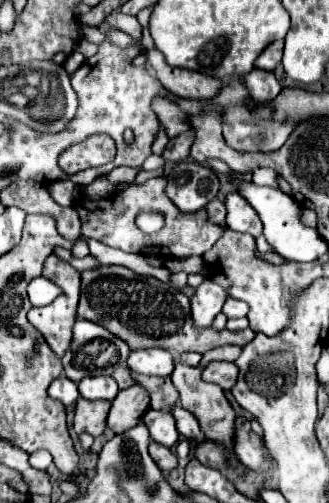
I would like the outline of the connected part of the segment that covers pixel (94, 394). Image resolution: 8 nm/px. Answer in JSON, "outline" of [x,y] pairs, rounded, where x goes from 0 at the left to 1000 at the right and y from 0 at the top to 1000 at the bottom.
{"outline":[[[286,748],[237,763],[243,787],[261,795],[347,795],[359,783],[359,763],[340,748]]]}

